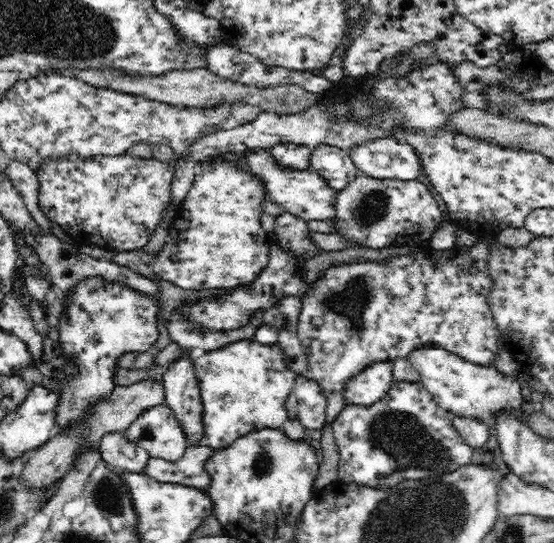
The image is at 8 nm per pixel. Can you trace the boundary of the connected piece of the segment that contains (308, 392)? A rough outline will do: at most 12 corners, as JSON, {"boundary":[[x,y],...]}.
{"boundary":[[297,375],[298,421],[321,430],[326,397],[316,380]]}

